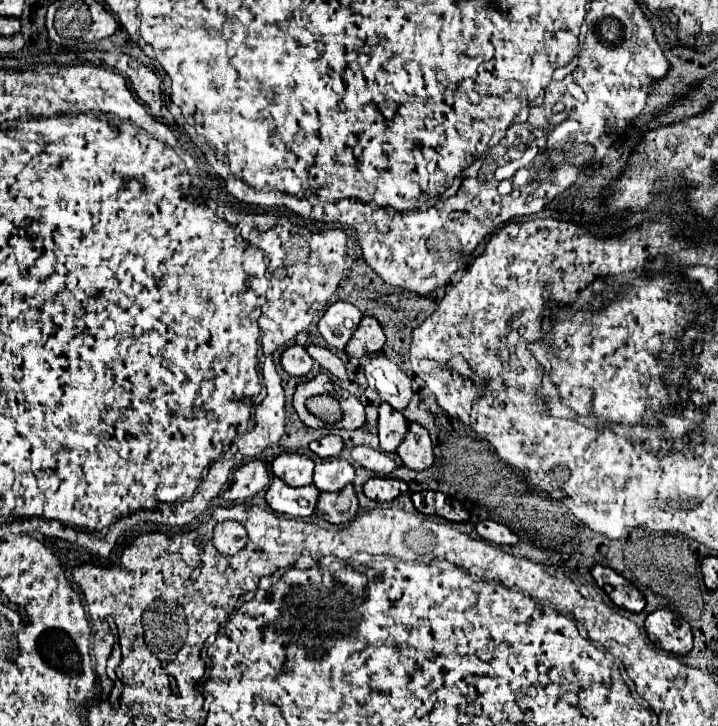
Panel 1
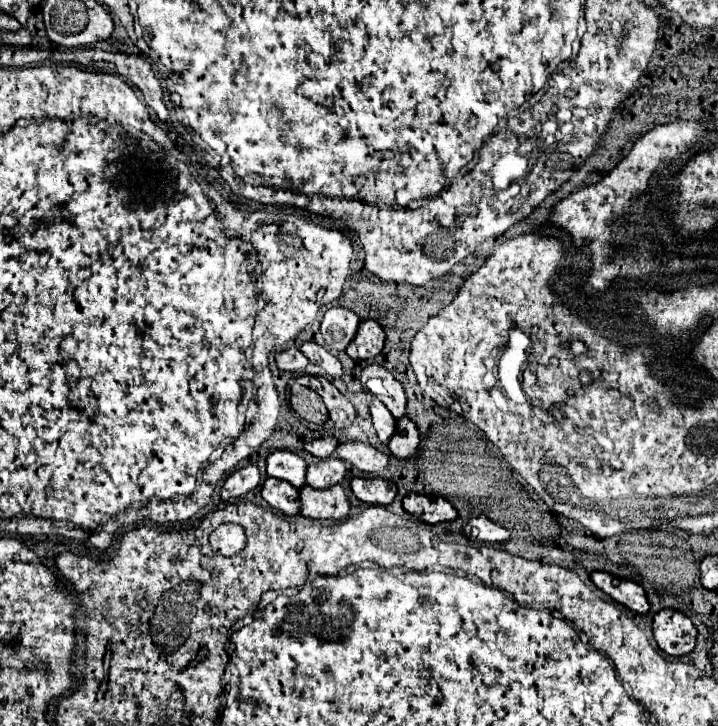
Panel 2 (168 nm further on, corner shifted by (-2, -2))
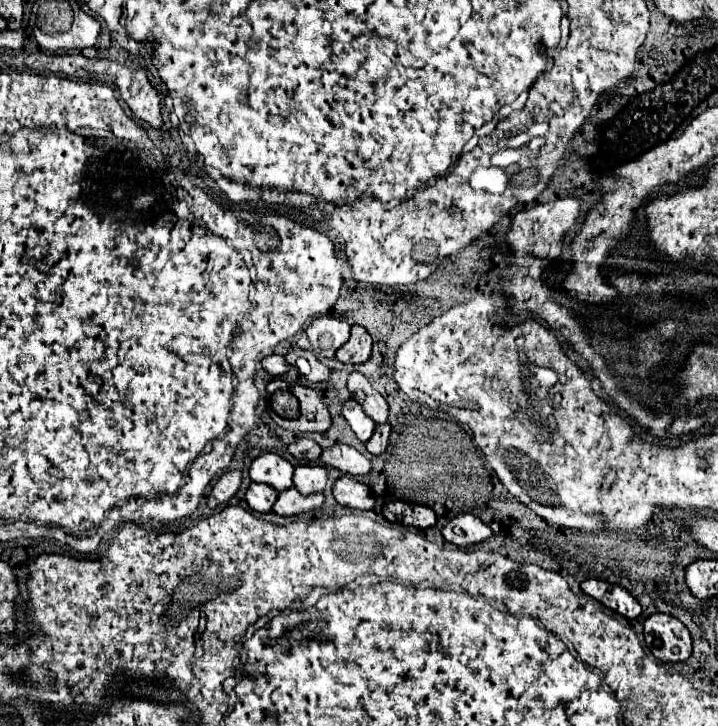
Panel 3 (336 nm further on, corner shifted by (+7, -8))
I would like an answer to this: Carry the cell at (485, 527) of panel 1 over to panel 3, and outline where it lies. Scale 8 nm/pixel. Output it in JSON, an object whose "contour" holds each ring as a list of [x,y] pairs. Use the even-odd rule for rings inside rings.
{"contour":[[[457,514],[441,528],[441,534],[455,546],[471,546],[487,540],[491,536],[491,528],[473,514]],[[455,526],[461,530],[461,534],[455,534]]]}

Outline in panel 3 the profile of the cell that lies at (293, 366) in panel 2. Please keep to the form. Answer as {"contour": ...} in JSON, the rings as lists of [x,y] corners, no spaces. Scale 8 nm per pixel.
{"contour":[[[275,354],[263,358],[263,360],[261,360],[261,366],[263,366],[263,370],[265,370],[269,376],[273,376],[273,378],[283,376],[283,374],[289,370],[285,356],[275,356]]]}

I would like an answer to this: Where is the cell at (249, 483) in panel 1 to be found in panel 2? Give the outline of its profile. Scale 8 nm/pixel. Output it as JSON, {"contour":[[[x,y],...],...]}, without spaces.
{"contour":[[[256,464],[244,466],[240,470],[236,470],[234,474],[230,474],[224,482],[224,490],[221,492],[221,499],[223,501],[229,498],[240,498],[248,492],[252,492],[256,486],[260,484],[260,470]]]}

